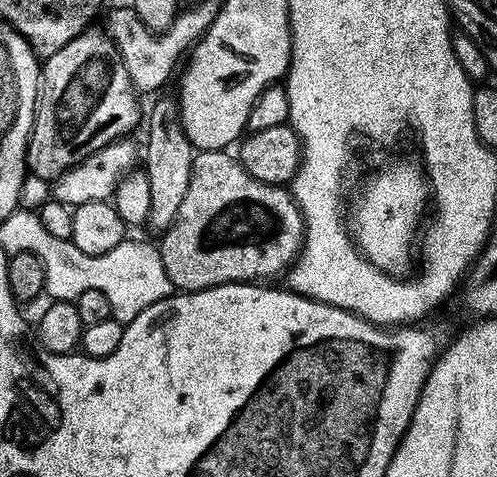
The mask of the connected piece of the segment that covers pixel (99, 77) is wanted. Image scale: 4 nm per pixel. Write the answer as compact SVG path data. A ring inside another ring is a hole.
M90 27L85 32L80 33L75 39L71 39L71 43L67 43L67 47L63 47L60 51L55 51L55 55L44 58L41 67L41 87L37 94L37 114L33 120L33 134L29 137L29 146L25 152L25 164L28 172L33 173L37 177L42 177L46 183L52 183L57 178L62 177L69 169L74 169L80 161L90 157L95 151L99 151L103 147L107 147L112 141L119 141L130 136L129 132L136 127L137 124L142 124L143 111L141 115L141 105L139 94L133 87L133 80L129 78L129 73L125 69L125 62L122 61L120 53L117 51L117 46L113 44L112 40L104 32L101 33L97 27Z

